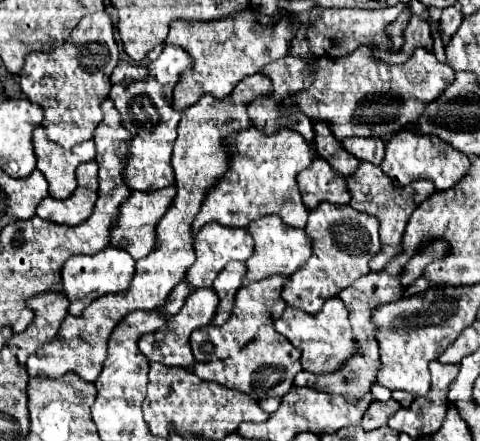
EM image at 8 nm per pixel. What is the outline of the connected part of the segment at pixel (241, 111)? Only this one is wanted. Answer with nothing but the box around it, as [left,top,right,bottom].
[25,73,271,383]

